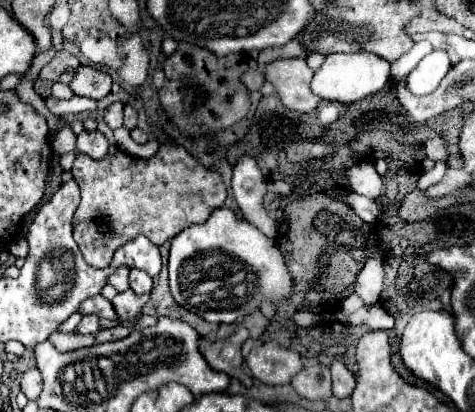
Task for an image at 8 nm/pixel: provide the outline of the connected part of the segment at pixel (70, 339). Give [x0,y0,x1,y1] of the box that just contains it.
[48,331,94,351]

